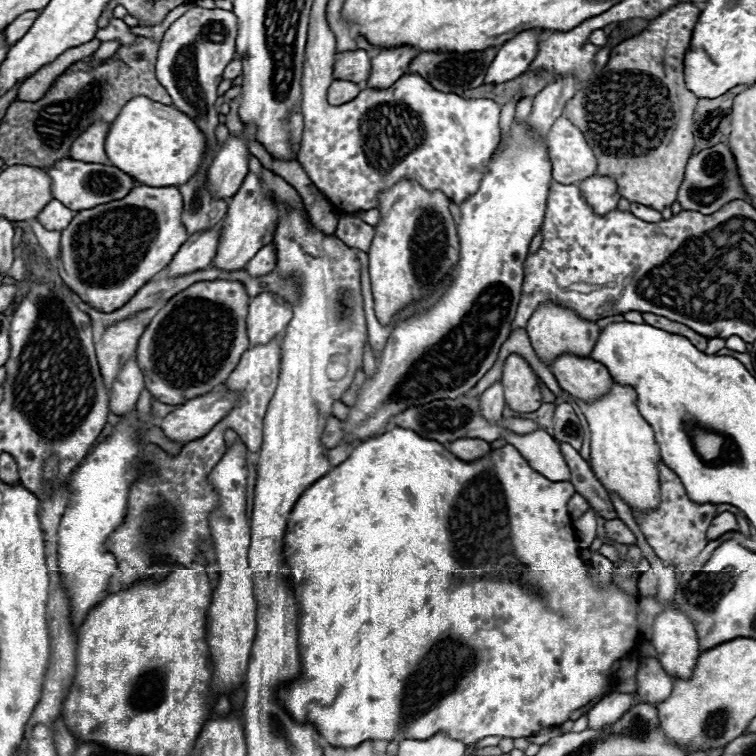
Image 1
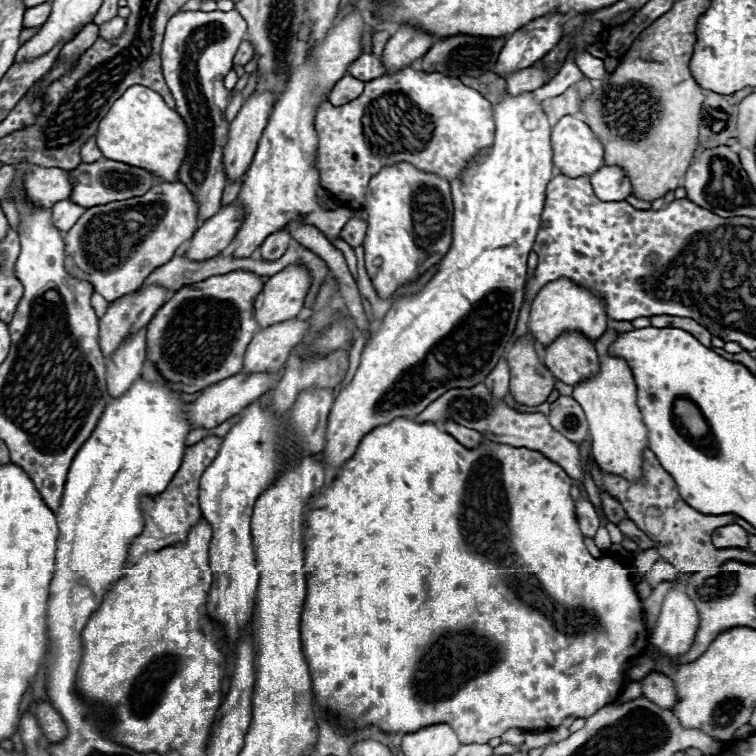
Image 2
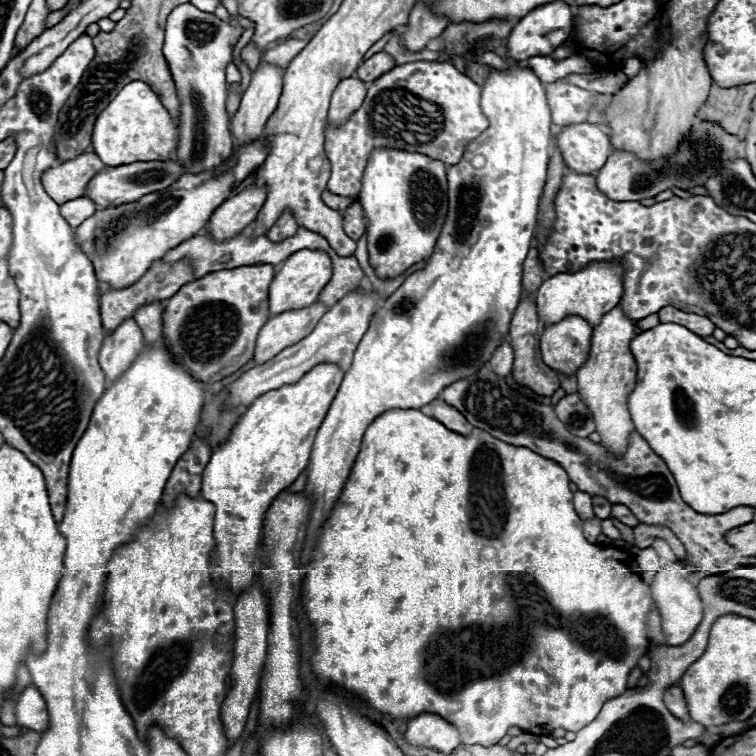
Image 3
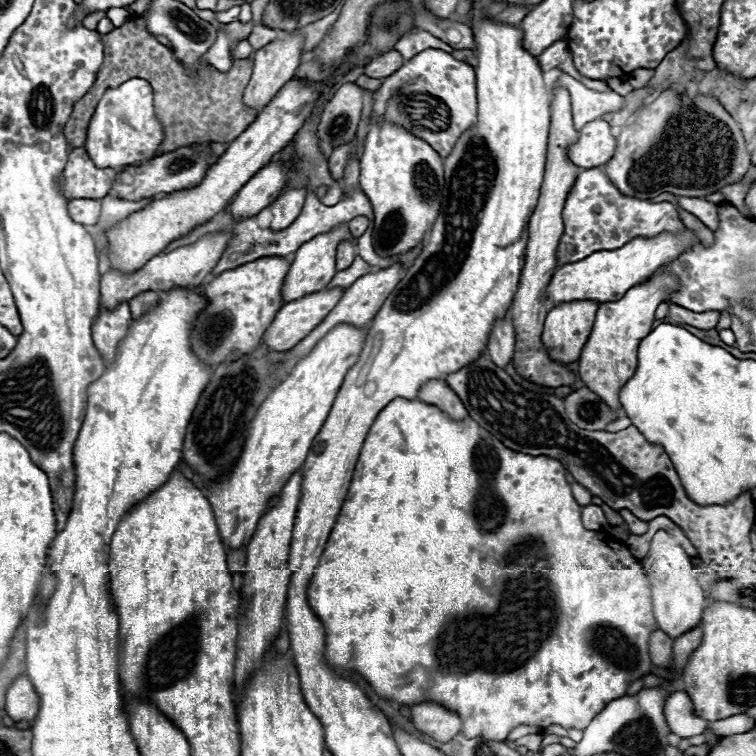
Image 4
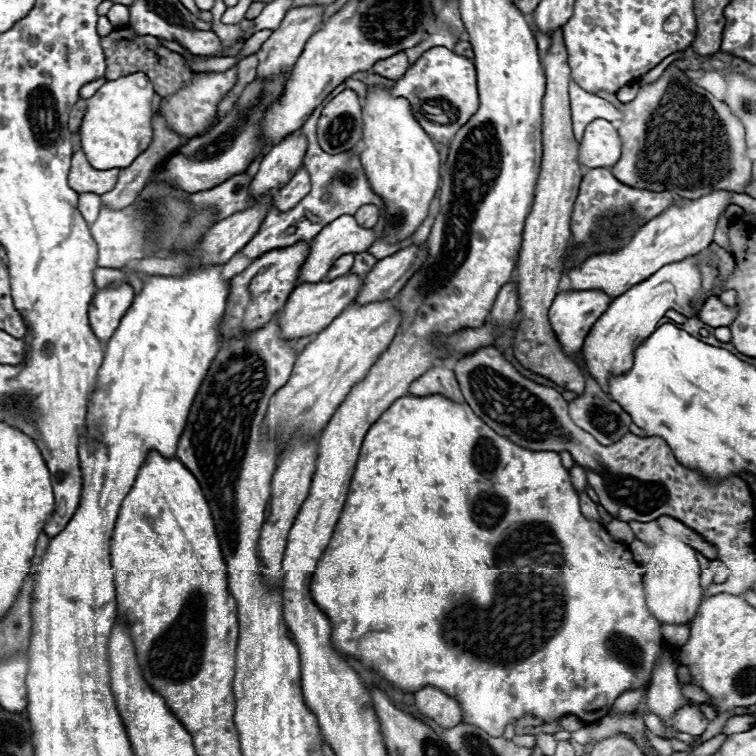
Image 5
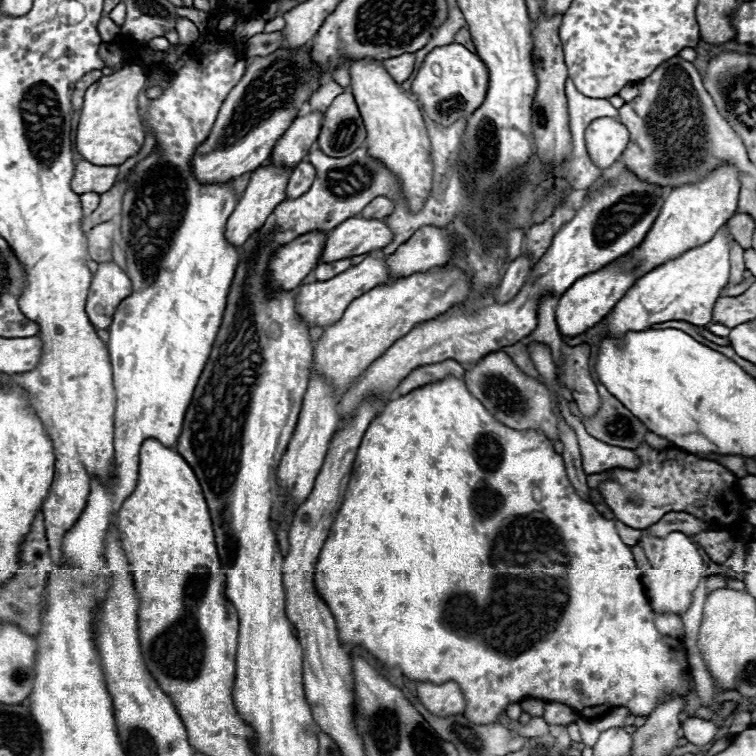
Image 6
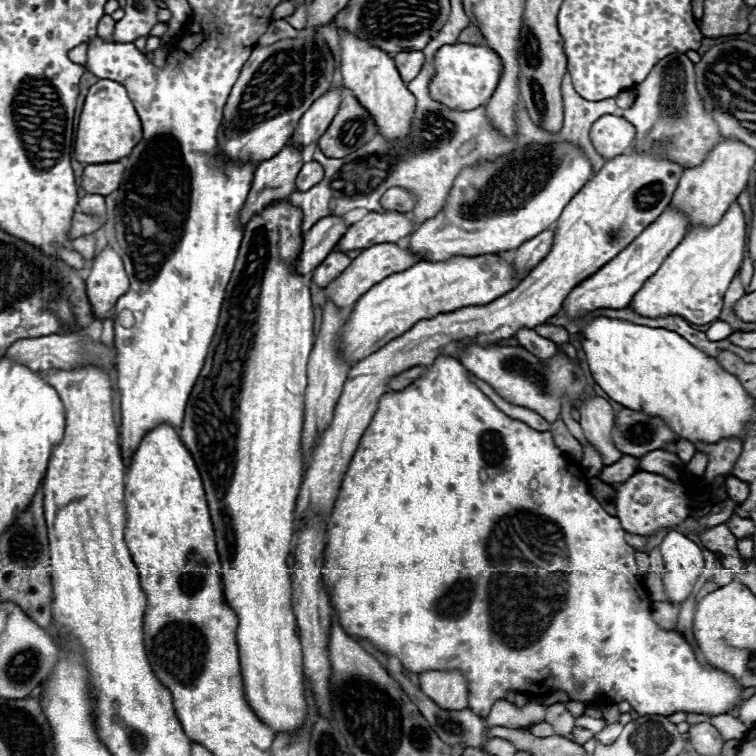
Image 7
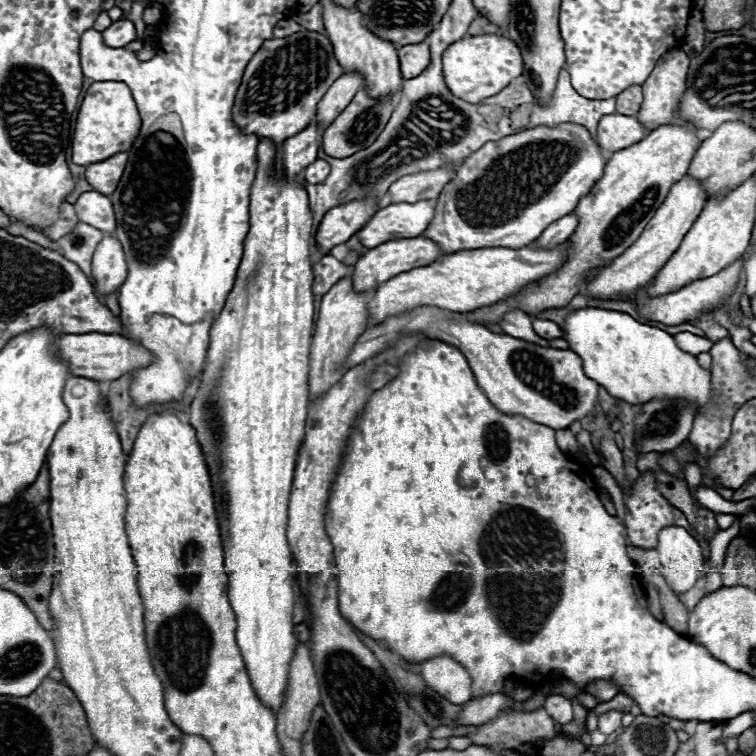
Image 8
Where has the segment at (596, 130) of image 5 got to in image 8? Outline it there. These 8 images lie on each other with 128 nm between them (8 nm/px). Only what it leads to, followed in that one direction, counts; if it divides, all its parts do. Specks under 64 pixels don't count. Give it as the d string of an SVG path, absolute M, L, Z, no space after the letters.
M606 114L598 124L598 144L606 152L624 150L624 146L632 146L632 142L640 142L646 136L646 130L636 122L634 116L624 114Z

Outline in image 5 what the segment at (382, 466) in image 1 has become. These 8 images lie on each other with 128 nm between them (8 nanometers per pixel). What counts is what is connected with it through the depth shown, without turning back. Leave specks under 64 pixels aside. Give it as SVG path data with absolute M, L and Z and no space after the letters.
M438 394L422 398L398 398L370 426L360 450L342 516L334 528L330 544L324 550L324 558L316 566L310 594L318 608L330 618L332 646L340 654L358 658L364 666L380 674L386 682L402 692L416 692L424 686L436 686L438 690L452 694L452 698L460 702L464 724L482 728L490 736L502 736L508 724L516 724L526 714L532 714L548 724L564 716L578 716L586 712L598 712L602 708L612 708L620 694L646 686L662 646L662 624L646 608L642 574L636 568L628 546L616 542L596 520L582 516L578 492L574 490L570 474L562 466L560 456L512 446L508 438L500 438L500 434L484 426L484 422L472 414L468 404L448 402L448 398Z

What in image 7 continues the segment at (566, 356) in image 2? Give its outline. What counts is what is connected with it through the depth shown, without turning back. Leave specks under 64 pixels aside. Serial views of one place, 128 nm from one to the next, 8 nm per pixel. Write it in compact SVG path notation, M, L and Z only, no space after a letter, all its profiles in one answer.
M668 206L664 210L664 214L660 214L660 218L656 222L652 222L652 226L648 226L648 230L644 230L616 258L612 258L598 272L594 272L584 282L580 282L566 296L566 300L562 304L562 310L566 312L566 316L570 320L582 320L586 314L590 314L596 308L614 308L614 310L626 308L628 302L632 300L632 296L636 294L636 290L640 290L640 286L660 268L662 260L682 242L682 238L686 234L686 226L688 226L688 218L684 218L684 214L680 214L678 210L672 210Z

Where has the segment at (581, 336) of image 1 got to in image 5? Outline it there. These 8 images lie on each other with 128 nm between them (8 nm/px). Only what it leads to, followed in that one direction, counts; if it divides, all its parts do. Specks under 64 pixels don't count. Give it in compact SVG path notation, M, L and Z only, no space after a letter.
M716 190L704 198L686 200L682 206L670 206L664 214L660 214L660 218L654 218L652 222L644 224L624 248L612 254L594 254L582 264L566 270L566 276L570 278L568 290L602 290L604 294L616 298L624 294L624 290L636 286L636 282L642 282L644 278L652 276L656 270L660 270L660 266L680 262L686 256L704 252L712 242L718 216L730 204L728 200L728 190Z

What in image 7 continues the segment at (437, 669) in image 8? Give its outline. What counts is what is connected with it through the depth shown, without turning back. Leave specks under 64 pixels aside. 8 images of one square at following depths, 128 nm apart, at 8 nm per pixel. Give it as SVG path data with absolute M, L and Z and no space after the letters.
M424 672L420 674L422 692L432 698L440 708L464 710L468 706L468 688L460 672Z

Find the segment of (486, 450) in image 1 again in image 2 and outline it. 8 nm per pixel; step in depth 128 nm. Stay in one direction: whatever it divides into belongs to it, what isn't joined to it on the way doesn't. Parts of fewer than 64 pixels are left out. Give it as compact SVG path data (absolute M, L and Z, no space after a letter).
M446 422L446 424L444 424L444 430L446 430L452 438L456 438L464 448L476 448L476 446L480 446L480 442L482 442L482 436L476 434L476 430L468 430L468 428L464 428L464 426L456 426L454 422Z

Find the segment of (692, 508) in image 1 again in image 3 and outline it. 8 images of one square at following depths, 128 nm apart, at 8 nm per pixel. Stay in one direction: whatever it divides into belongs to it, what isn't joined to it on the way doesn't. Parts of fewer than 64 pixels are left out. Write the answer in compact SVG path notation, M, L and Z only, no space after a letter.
M488 366L480 368L480 374L464 378L446 386L440 400L456 408L474 428L490 432L494 438L508 442L512 446L526 446L544 458L558 462L570 476L570 480L592 496L604 496L610 504L626 504L638 522L656 524L670 528L686 548L686 564L704 572L716 572L720 566L732 558L734 548L724 542L724 534L732 528L752 522L754 510L738 506L724 514L698 514L688 504L682 502L672 472L666 462L654 454L648 442L634 432L630 436L628 450L622 458L614 458L604 450L604 446L590 442L588 438L576 438L568 428L556 418L552 406L538 404L534 400L518 400L520 396L508 388L502 378L496 378Z

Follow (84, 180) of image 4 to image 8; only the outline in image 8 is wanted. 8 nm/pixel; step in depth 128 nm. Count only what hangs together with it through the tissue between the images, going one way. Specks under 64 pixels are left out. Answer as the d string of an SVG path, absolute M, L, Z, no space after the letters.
M120 152L104 162L96 162L96 164L90 164L86 168L86 182L100 194L106 194L110 196L116 186L118 186L118 180L124 172L124 166L128 162L128 154L126 152Z

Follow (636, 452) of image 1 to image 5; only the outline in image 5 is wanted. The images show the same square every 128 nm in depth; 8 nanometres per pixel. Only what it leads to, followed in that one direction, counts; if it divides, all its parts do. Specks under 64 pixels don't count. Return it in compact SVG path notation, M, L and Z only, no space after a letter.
M708 250L700 252L698 256L688 256L674 264L666 264L658 272L654 272L650 278L646 278L644 282L632 286L622 296L614 298L610 302L608 310L594 322L592 330L586 336L582 354L584 354L588 374L600 384L600 388L604 392L608 392L608 380L612 376L624 374L632 368L636 346L640 346L640 342L644 342L644 338L648 338L648 334L652 334L652 330L656 330L656 324L664 316L666 310L672 308L672 310L684 314L686 318L692 318L698 314L698 310L702 306L692 306L692 300L702 296L702 286L700 286L702 278L700 278L700 272L696 266L698 260L704 260L708 264L716 266L716 258Z

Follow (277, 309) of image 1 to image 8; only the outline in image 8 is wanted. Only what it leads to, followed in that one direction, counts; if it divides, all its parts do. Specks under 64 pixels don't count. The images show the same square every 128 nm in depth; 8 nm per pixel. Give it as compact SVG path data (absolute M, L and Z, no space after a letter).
M420 200L416 204L390 204L380 208L358 232L358 240L366 246L380 246L388 238L416 238L422 234L434 216L430 200Z

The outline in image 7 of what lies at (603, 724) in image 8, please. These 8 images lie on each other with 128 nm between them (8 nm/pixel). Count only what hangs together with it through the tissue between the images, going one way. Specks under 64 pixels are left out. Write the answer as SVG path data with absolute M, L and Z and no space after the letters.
M606 724L606 728L596 734L596 738L598 738L602 744L612 744L612 742L616 742L616 738L620 736L622 728L624 728L622 724Z

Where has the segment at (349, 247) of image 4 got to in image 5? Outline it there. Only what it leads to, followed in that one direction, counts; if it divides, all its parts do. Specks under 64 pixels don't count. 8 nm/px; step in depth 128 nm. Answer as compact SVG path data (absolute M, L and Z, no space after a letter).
M344 254L344 256L340 256L340 258L334 262L334 266L330 268L330 272L328 272L326 278L332 280L332 278L340 278L340 276L348 274L350 268L352 268L352 262L354 262L354 254Z

